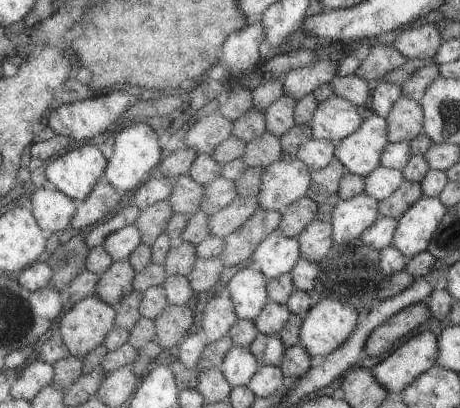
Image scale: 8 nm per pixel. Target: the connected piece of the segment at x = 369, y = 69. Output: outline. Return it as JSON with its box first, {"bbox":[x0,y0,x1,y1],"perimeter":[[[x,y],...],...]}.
{"bbox":[353,41,405,83],"perimeter":[[[377,41],[371,46],[366,57],[360,61],[353,74],[368,83],[373,83],[405,61],[405,57],[394,48],[386,47],[384,43]]]}

